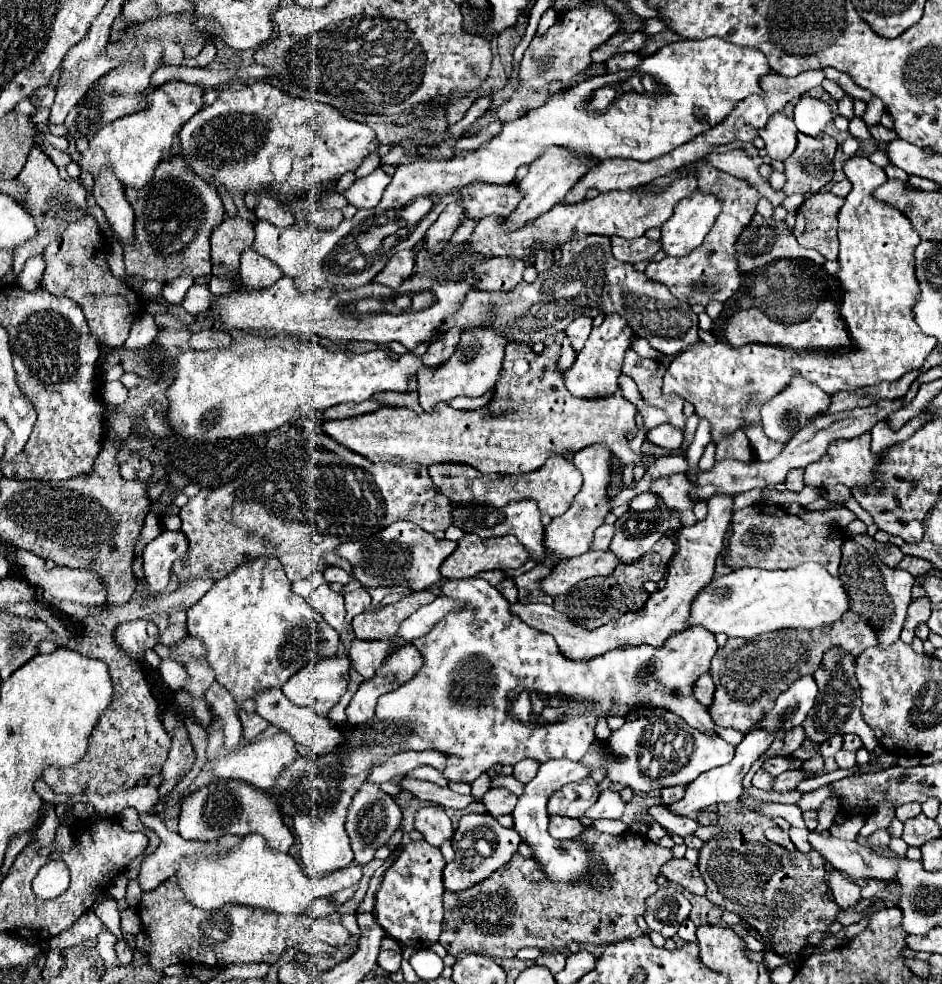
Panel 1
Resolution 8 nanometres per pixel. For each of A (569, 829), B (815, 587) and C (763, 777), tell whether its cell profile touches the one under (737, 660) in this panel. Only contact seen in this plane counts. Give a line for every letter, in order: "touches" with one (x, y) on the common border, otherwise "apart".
A: apart
B: touches (788, 627)
C: apart

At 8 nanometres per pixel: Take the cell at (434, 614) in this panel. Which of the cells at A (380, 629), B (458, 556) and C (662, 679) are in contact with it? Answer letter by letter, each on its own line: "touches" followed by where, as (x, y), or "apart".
A: touches (413, 613)
B: apart
C: touches (443, 616)

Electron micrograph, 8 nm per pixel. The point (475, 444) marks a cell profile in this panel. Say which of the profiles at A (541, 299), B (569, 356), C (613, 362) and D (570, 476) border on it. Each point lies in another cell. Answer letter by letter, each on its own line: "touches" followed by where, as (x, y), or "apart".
A: touches (521, 341)
B: touches (559, 358)
C: touches (583, 396)
D: touches (450, 462)

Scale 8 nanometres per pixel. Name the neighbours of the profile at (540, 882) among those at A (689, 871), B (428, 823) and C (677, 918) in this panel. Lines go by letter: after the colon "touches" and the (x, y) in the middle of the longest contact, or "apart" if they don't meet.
A: touches (663, 864)
B: apart
C: touches (647, 898)

